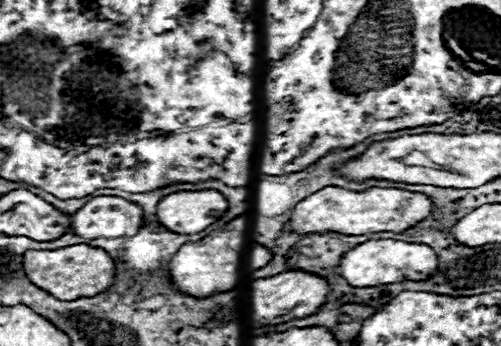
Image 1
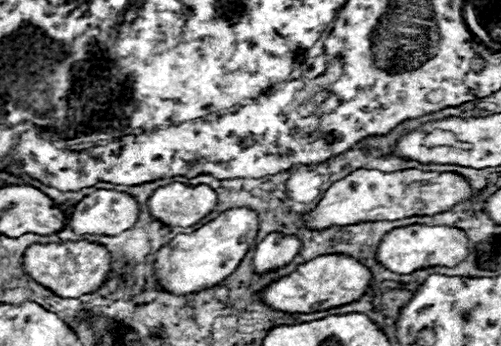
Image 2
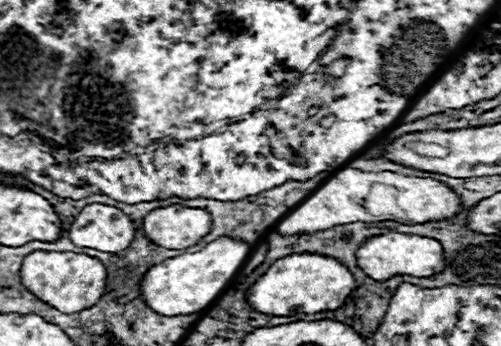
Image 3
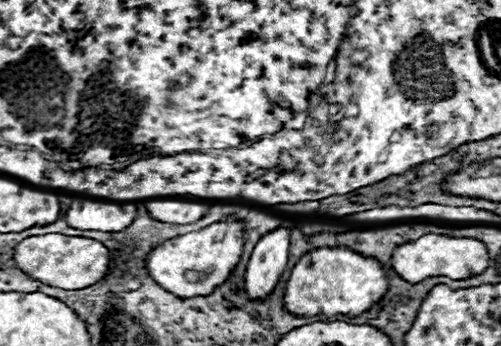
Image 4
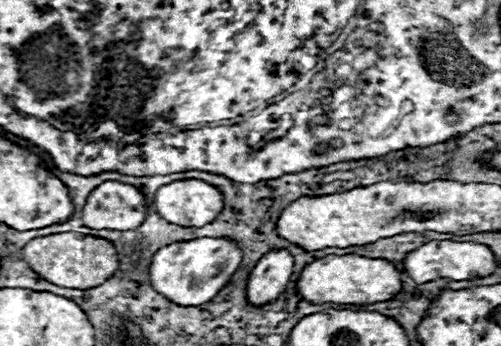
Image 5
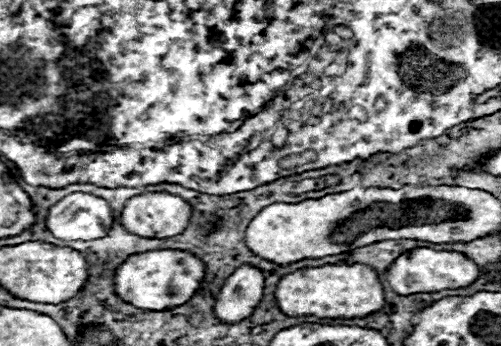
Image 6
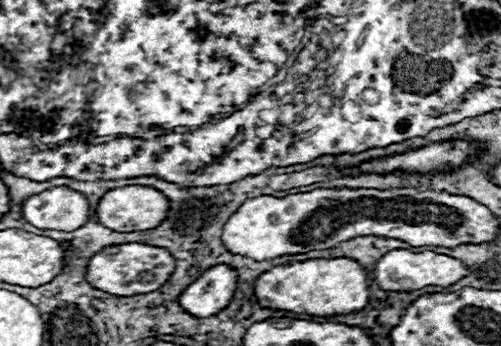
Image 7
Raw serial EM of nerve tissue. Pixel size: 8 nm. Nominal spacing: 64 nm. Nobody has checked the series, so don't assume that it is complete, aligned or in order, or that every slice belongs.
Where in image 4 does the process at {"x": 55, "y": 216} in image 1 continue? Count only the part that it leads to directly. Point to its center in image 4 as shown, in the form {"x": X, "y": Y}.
{"x": 3, "y": 191}

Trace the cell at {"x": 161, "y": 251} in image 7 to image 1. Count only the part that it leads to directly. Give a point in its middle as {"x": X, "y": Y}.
{"x": 228, "y": 256}

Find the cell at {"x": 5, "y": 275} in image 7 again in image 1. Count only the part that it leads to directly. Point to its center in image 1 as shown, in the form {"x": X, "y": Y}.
{"x": 81, "y": 272}

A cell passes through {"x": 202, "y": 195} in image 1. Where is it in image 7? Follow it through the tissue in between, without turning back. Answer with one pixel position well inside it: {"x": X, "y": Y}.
{"x": 127, "y": 210}

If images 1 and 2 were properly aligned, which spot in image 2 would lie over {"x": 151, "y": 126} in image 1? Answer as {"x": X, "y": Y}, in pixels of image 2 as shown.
{"x": 147, "y": 119}

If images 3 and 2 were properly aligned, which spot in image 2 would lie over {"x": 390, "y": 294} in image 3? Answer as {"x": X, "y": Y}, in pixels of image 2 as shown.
{"x": 417, "y": 287}

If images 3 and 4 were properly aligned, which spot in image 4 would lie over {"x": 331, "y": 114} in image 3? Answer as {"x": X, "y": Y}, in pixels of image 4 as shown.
{"x": 353, "y": 132}

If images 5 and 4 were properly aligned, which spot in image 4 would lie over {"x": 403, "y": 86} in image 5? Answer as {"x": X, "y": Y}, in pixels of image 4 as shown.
{"x": 392, "y": 113}

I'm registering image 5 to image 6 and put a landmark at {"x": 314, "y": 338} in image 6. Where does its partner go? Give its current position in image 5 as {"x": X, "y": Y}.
{"x": 337, "y": 321}

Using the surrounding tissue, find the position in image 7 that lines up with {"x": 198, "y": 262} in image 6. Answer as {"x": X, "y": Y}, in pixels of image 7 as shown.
{"x": 176, "y": 254}

